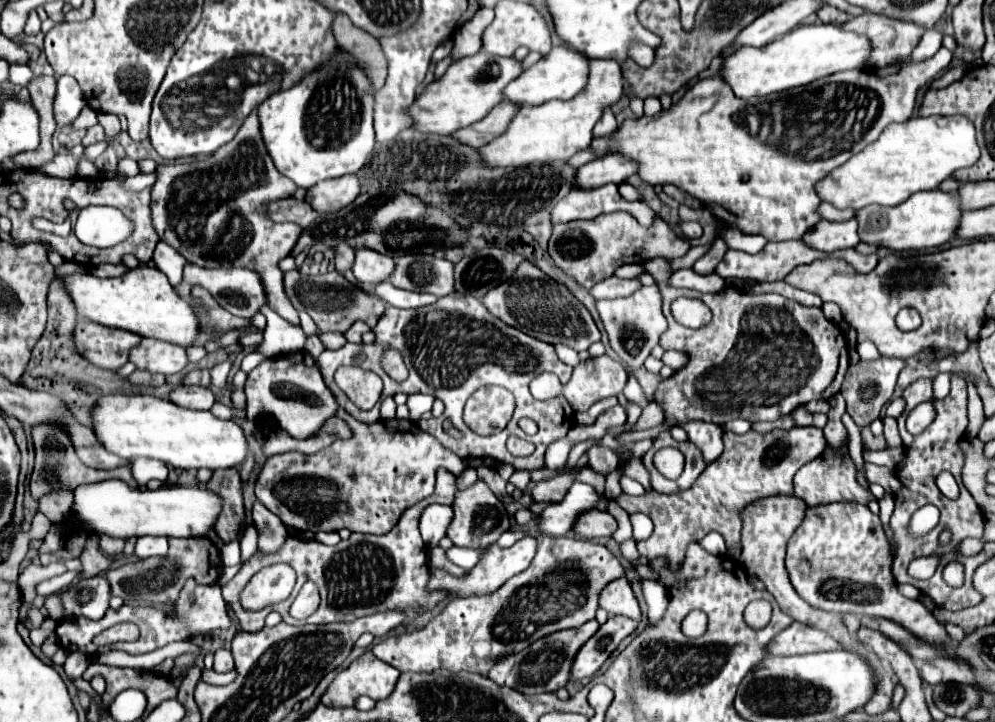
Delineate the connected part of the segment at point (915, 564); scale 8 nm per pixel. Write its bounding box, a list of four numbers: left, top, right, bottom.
[908,556,939,580]

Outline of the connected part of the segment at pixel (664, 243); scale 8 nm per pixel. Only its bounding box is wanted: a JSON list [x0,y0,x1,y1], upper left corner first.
[550,211,690,289]

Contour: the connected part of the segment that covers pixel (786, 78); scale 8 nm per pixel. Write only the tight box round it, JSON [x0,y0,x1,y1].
[718,25,870,97]

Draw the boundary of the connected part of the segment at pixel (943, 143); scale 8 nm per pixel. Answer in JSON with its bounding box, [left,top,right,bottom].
[816,117,978,209]

